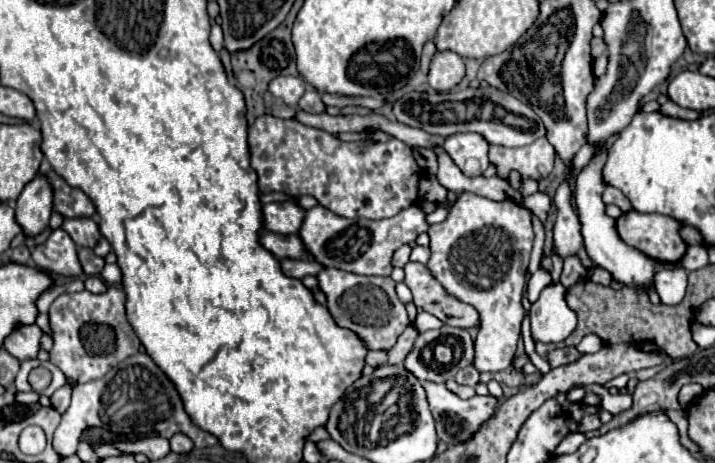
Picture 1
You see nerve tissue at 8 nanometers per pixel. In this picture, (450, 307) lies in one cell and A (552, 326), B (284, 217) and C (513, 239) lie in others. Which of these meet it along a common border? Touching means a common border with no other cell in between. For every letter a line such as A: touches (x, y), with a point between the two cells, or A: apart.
A: apart
B: apart
C: touches (453, 296)

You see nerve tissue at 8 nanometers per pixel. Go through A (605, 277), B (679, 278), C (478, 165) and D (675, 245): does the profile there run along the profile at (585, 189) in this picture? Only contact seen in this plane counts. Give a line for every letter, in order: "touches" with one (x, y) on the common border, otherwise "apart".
A: touches (605, 269)
B: touches (657, 270)
C: apart
D: touches (638, 249)

